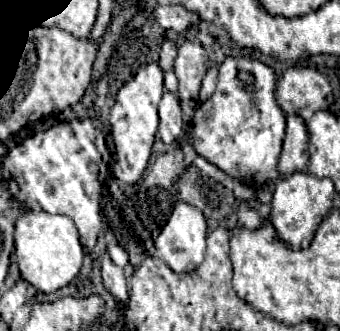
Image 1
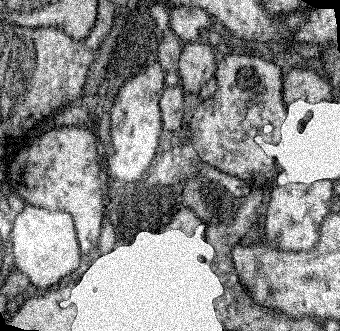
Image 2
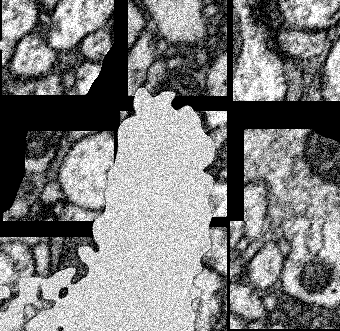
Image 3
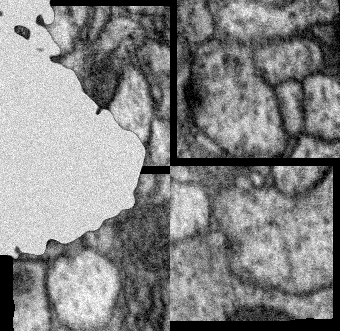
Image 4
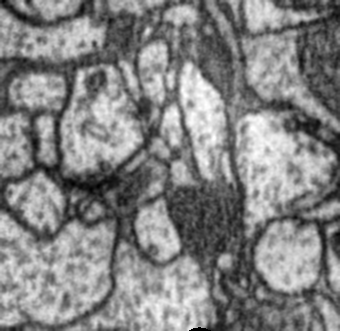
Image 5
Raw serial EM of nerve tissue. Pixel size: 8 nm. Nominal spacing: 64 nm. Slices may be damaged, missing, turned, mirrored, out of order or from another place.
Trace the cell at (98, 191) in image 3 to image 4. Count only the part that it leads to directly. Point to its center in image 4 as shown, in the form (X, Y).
(83, 290)

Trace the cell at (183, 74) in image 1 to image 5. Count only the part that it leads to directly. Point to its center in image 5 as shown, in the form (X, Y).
(153, 61)

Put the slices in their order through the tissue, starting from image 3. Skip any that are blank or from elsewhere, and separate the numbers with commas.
3, 2, 1, 5, 4

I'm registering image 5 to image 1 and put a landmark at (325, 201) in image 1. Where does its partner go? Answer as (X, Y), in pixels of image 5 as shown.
(14, 201)

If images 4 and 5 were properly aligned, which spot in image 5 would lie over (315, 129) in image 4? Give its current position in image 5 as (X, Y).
(28, 164)

